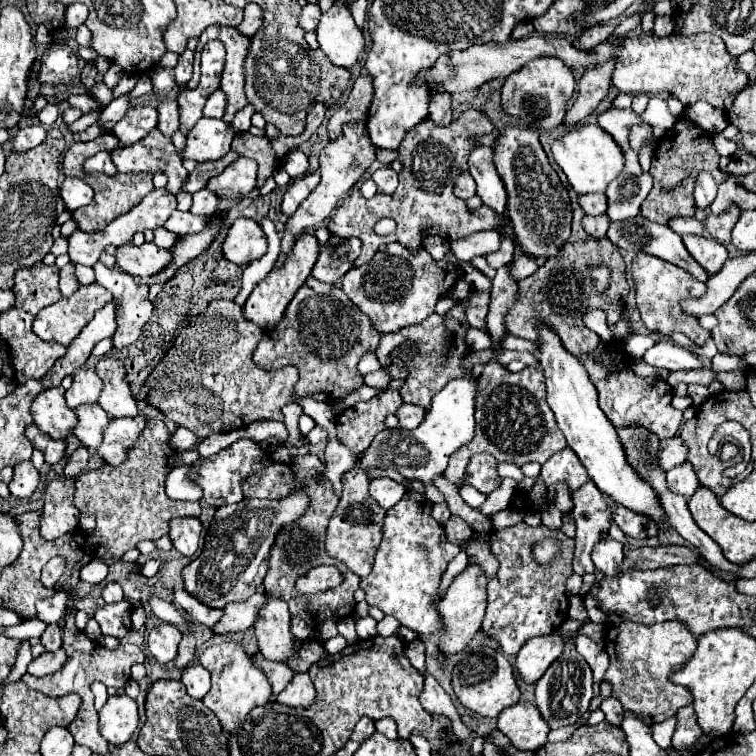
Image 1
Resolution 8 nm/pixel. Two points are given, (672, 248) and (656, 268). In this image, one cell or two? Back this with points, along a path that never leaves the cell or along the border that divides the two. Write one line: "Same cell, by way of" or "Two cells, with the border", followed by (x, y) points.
Two cells, with the border (636, 253), (644, 252), (658, 257), (658, 259), (668, 261), (668, 263), (684, 269), (692, 277), (706, 284)

